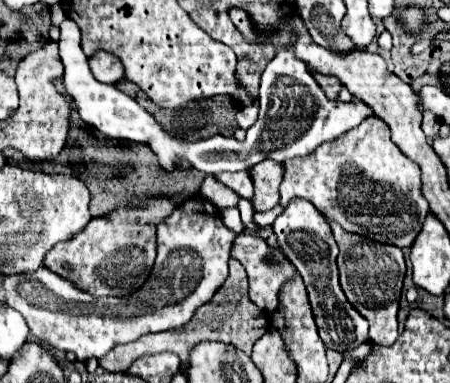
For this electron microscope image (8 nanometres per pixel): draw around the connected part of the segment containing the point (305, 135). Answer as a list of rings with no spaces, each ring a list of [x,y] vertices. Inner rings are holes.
[[[65,19],[61,23],[61,39],[59,39],[59,55],[65,65],[65,87],[67,93],[73,97],[79,117],[95,127],[97,131],[105,133],[111,139],[127,139],[149,145],[157,157],[159,165],[165,171],[173,171],[181,161],[191,163],[191,167],[217,175],[221,171],[245,171],[249,165],[255,165],[263,159],[273,159],[283,163],[289,157],[307,155],[315,151],[325,141],[335,141],[339,135],[347,133],[349,129],[357,127],[365,117],[373,111],[363,101],[331,101],[309,73],[307,65],[293,57],[291,51],[279,51],[275,59],[269,61],[267,69],[261,75],[259,87],[259,119],[247,129],[245,141],[237,141],[235,137],[209,137],[201,141],[181,141],[163,131],[163,127],[129,95],[119,91],[115,85],[105,85],[93,77],[87,65],[87,55],[79,45],[81,31],[75,21]]]

